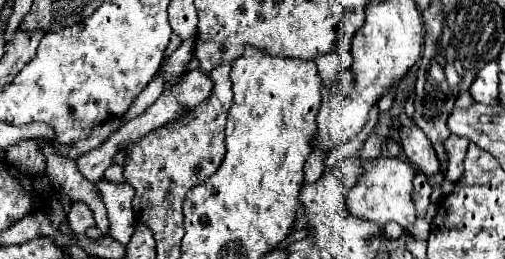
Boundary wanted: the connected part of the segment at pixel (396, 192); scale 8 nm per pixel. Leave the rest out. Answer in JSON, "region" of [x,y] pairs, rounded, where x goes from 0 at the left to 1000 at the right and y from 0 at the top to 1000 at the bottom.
{"region":[[[752,606],[752,622],[721,637],[717,676],[721,683],[713,691],[713,707],[701,714],[701,730],[693,730],[693,753],[685,753],[685,799],[693,807],[693,822],[725,838],[752,876],[780,853],[804,884],[824,853],[824,799],[816,776],[820,653],[804,622],[780,606]]]}

